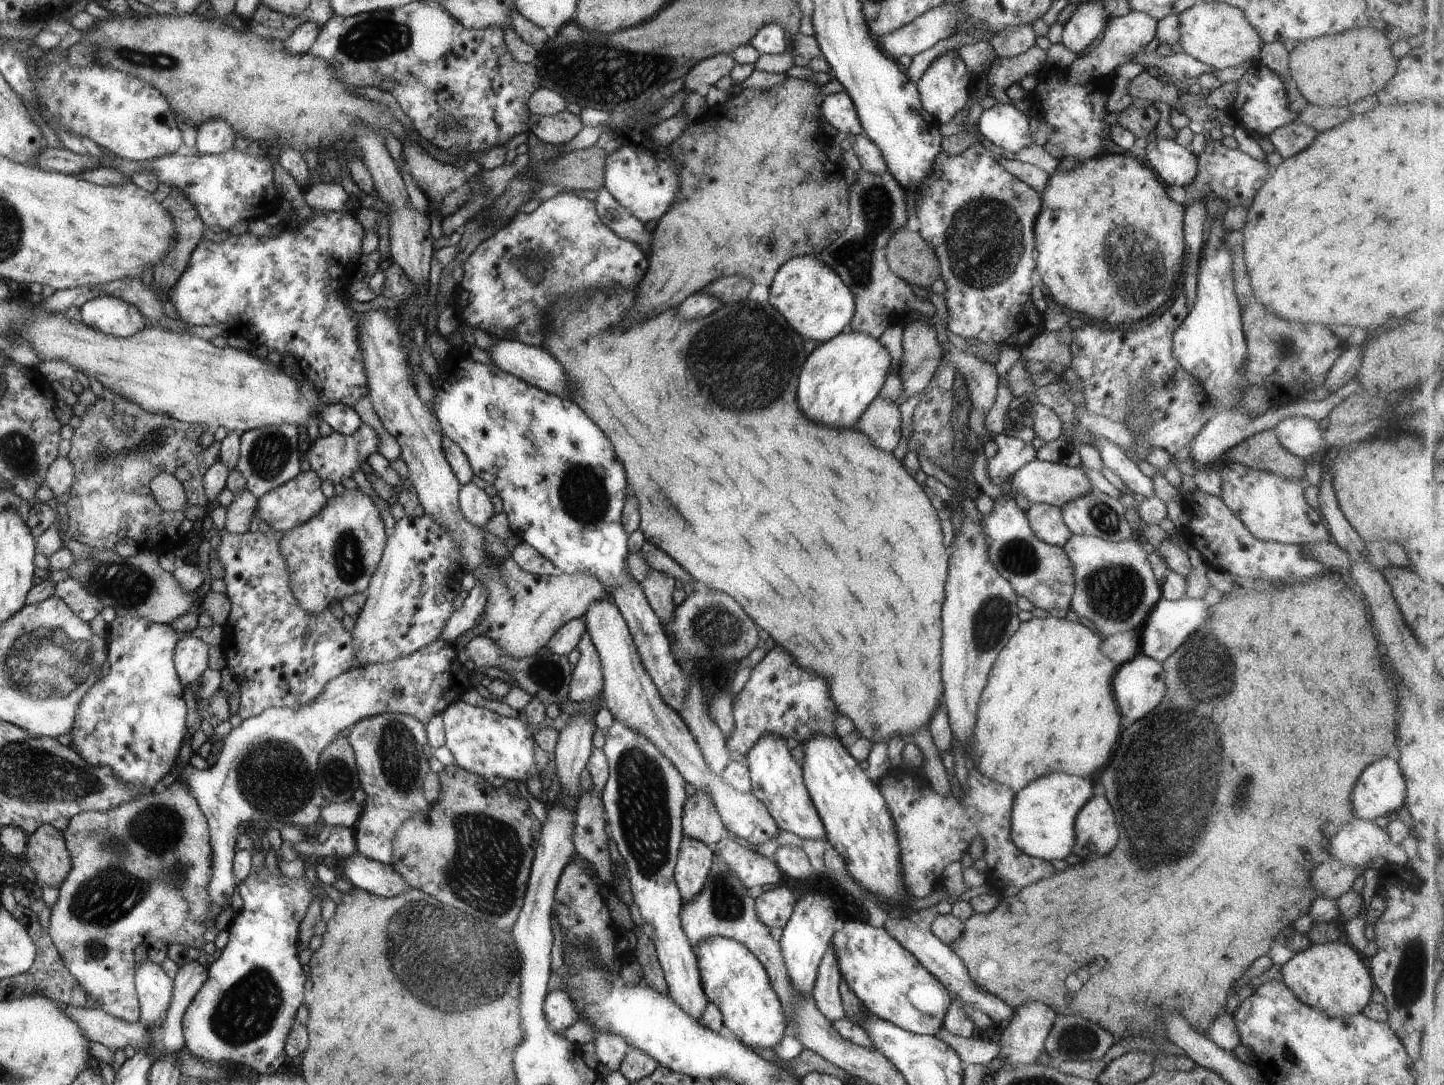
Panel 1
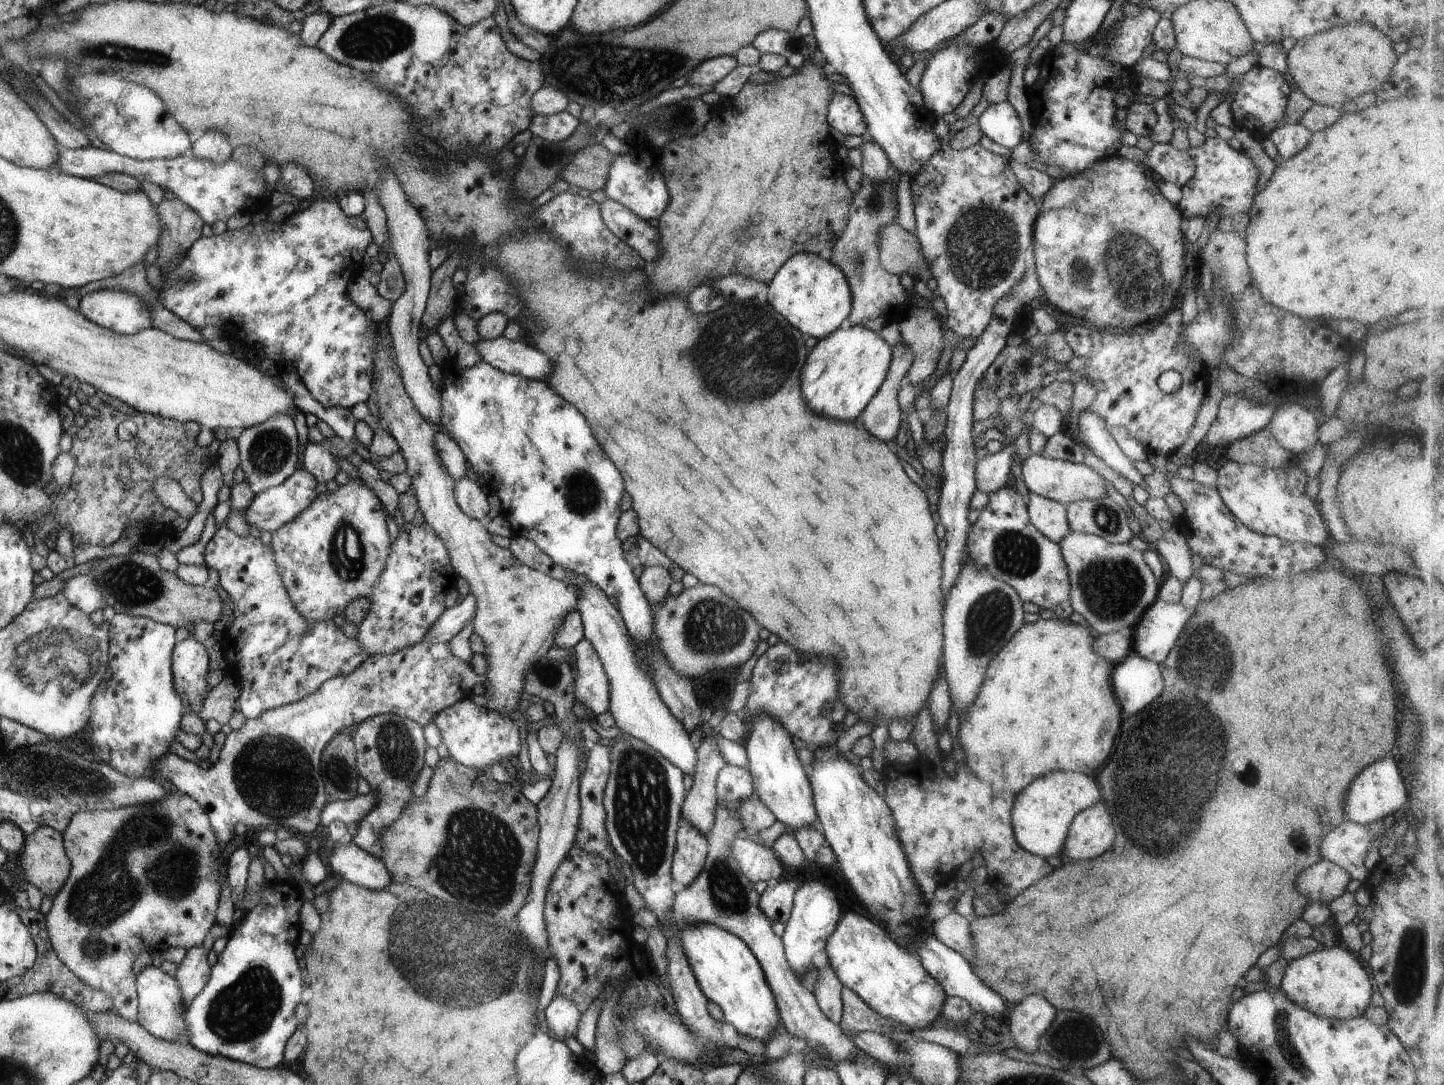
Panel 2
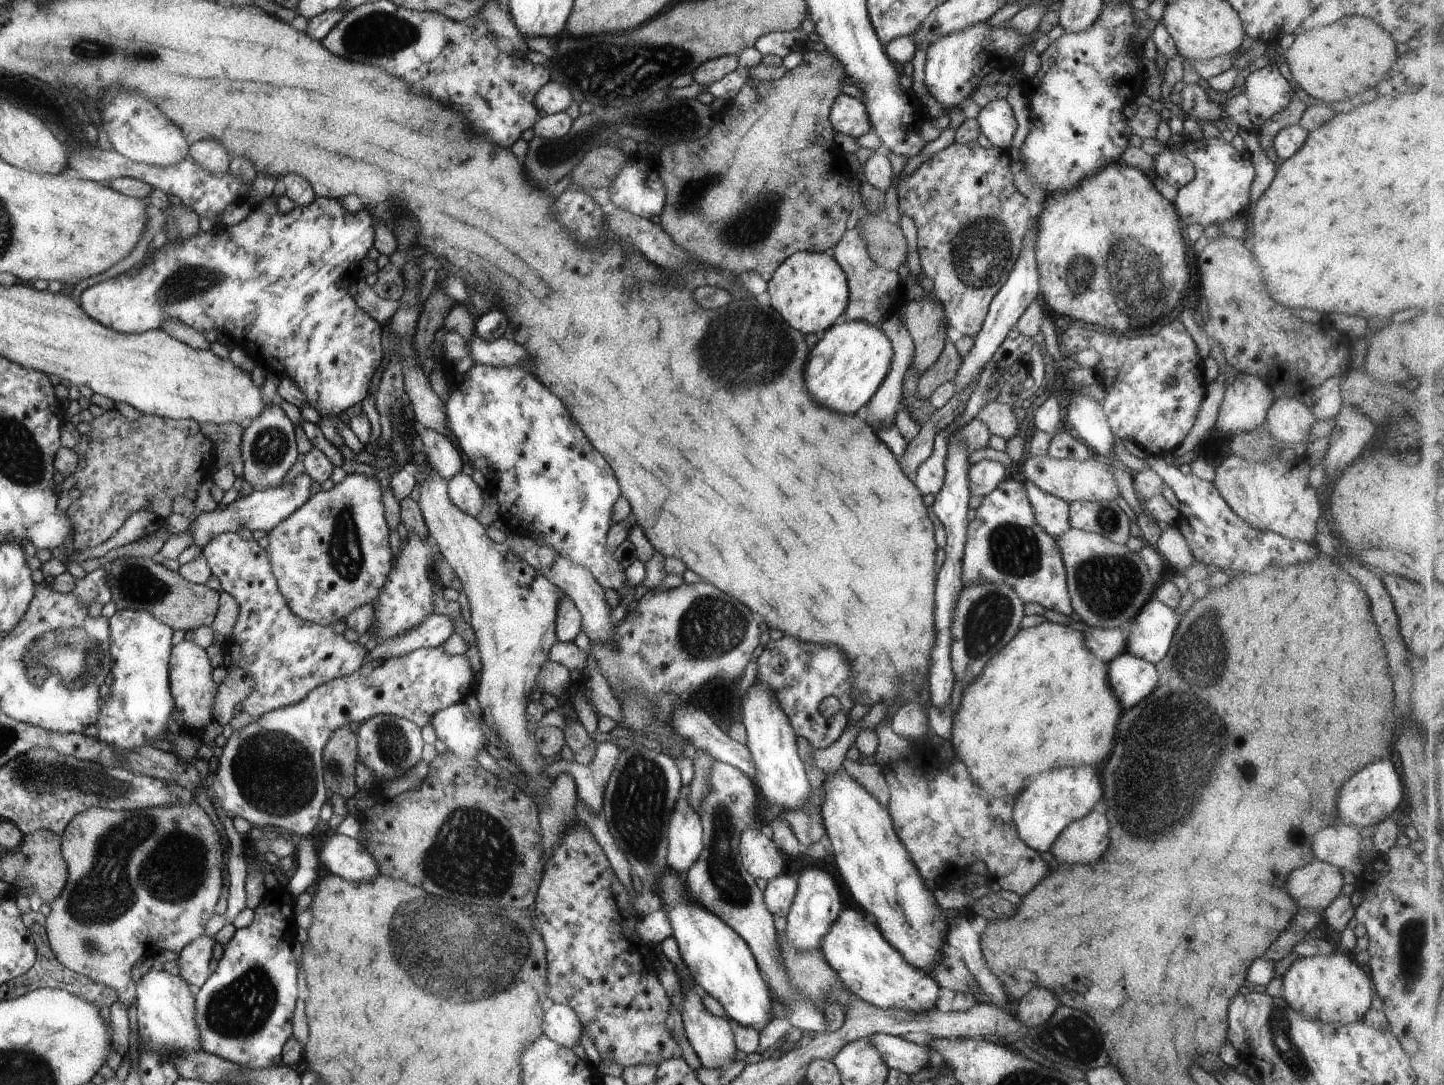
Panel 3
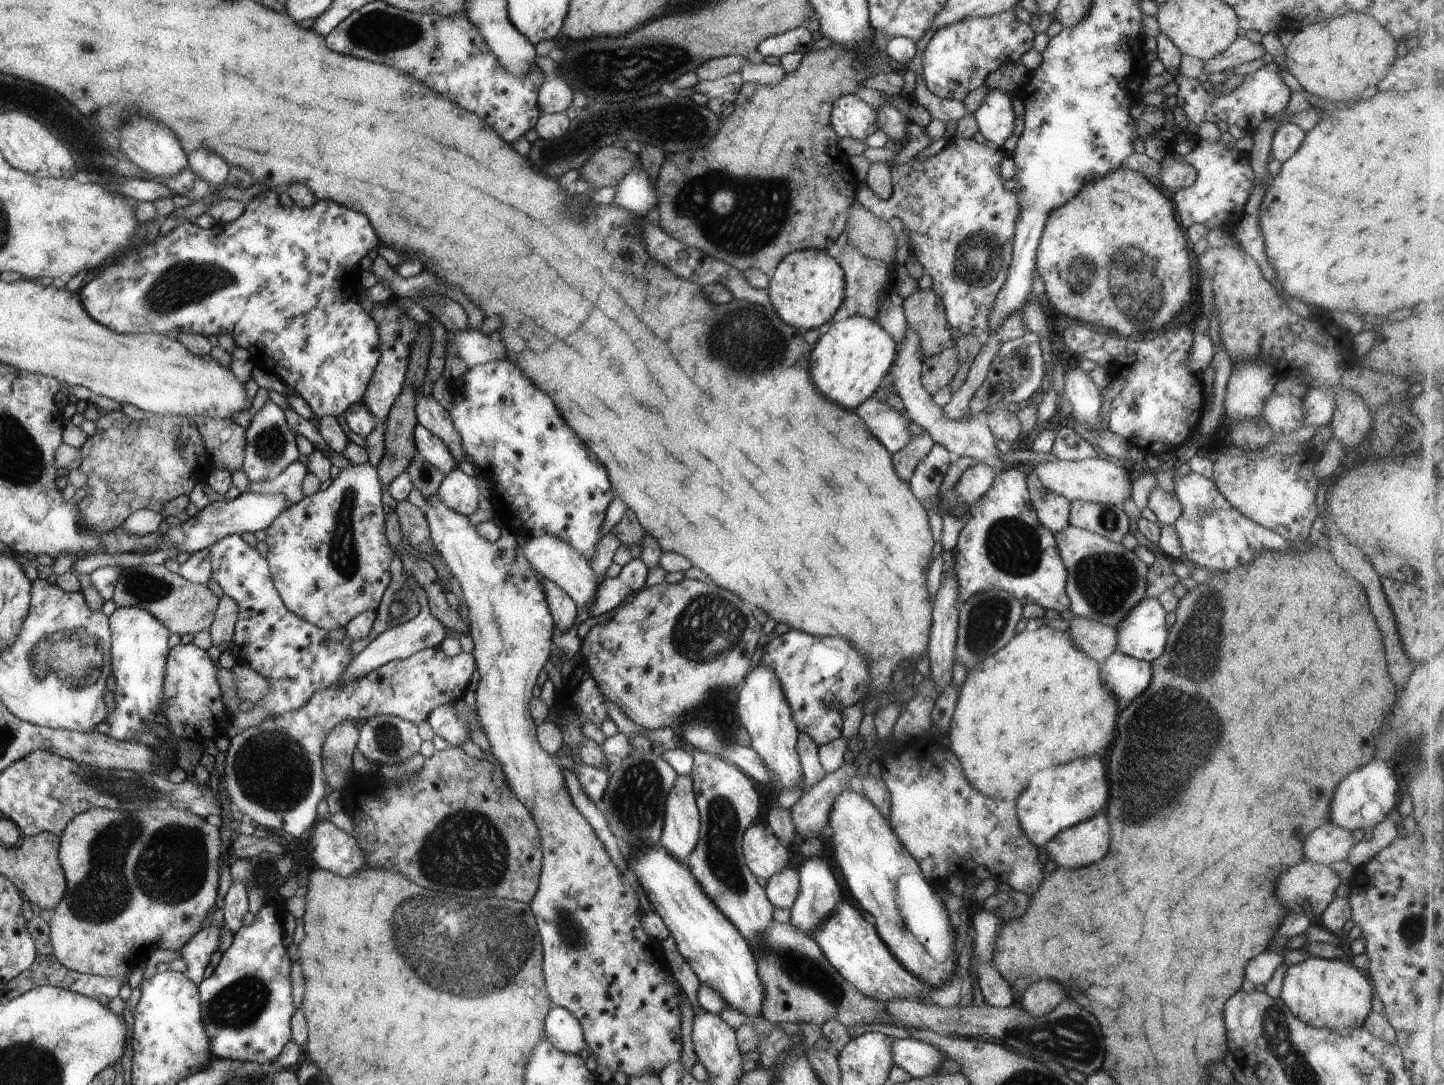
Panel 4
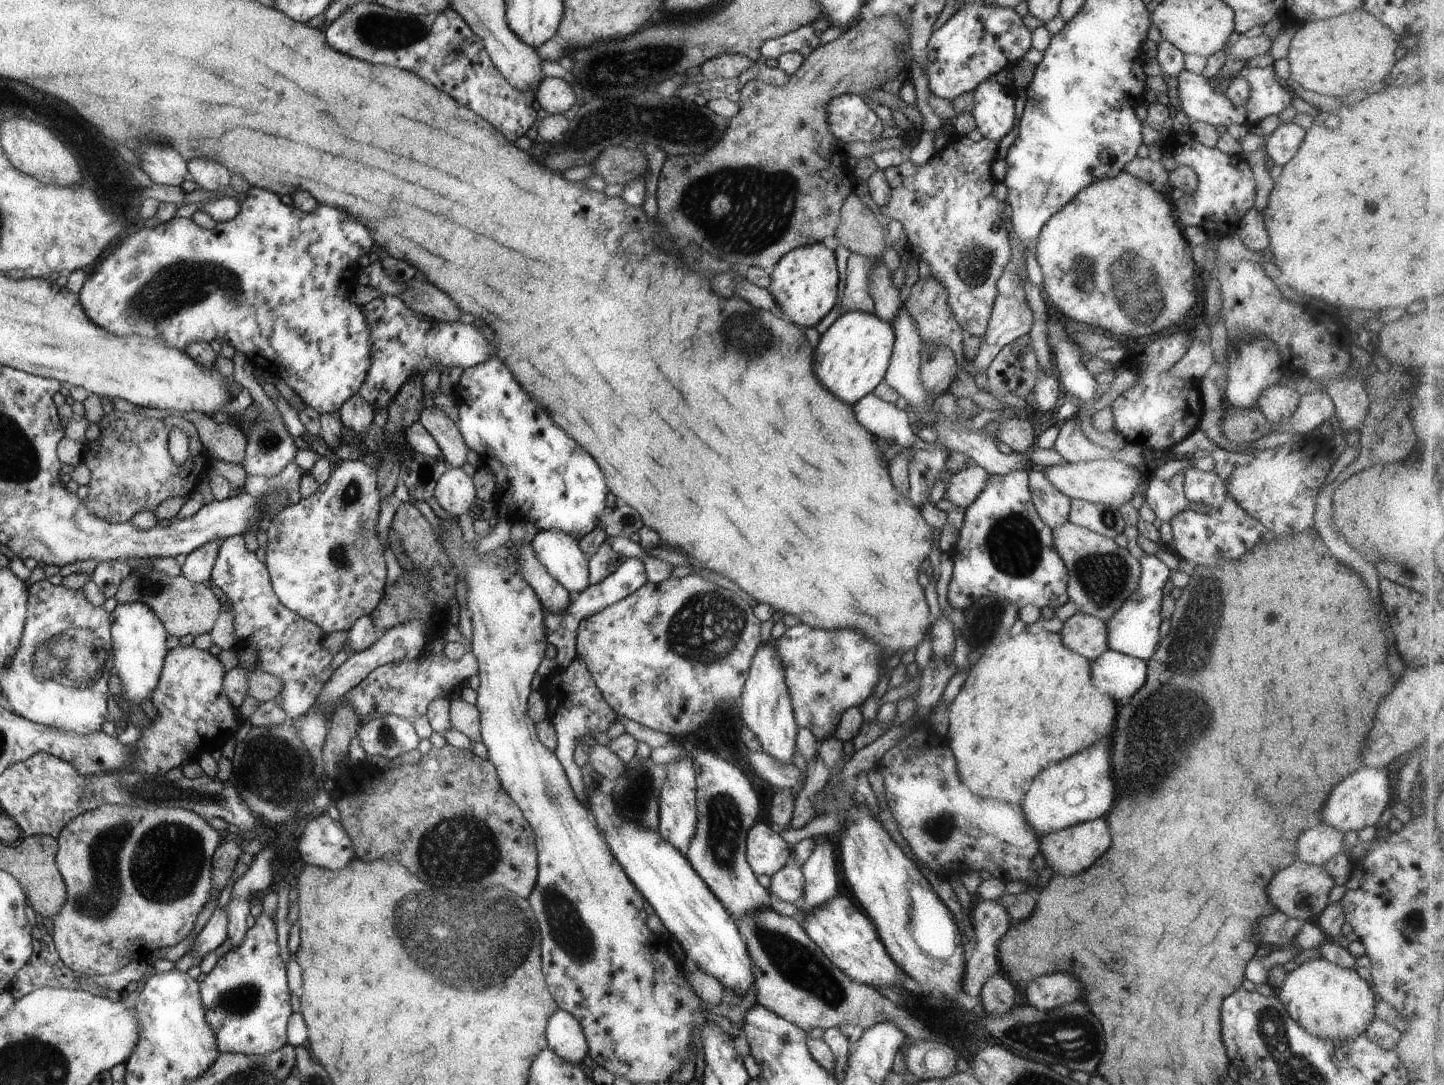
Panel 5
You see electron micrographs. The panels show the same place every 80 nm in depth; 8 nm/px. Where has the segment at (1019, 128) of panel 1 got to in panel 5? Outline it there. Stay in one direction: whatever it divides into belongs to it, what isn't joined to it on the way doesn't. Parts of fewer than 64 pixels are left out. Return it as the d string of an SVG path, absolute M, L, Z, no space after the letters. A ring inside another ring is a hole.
M992 76L973 92L975 105L971 115L978 130L984 138L1000 142L1016 126L1014 87L1000 84Z

